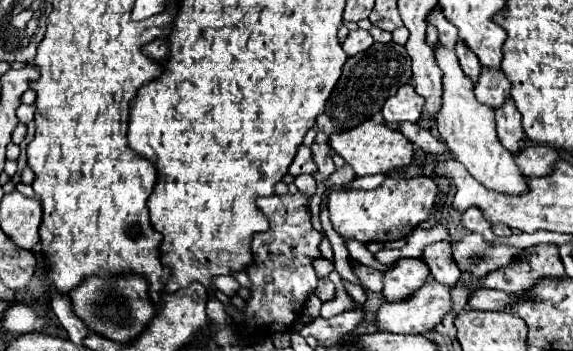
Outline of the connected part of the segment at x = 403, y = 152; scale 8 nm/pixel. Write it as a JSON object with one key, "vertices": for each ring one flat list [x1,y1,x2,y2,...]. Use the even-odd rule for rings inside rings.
{"vertices":[[371,119,359,123,357,127,341,133,333,133,329,137,329,145,335,153,339,153,355,171,355,175,375,175,375,173,393,173,395,169,403,169,413,163,413,145,399,131,387,127,385,123,373,123]]}

